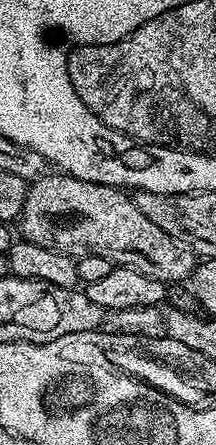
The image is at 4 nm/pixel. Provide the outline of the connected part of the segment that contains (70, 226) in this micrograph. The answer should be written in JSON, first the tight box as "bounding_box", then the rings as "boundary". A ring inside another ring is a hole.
{"bounding_box":[19,173,199,285],"boundary":[[[46,173],[32,180],[28,189],[19,220],[20,238],[26,243],[62,251],[76,260],[83,257],[107,257],[107,261],[116,266],[134,267],[139,269],[139,273],[147,273],[147,277],[155,277],[167,285],[173,285],[180,279],[188,280],[199,262],[198,256],[187,244],[177,243],[167,233],[163,233],[159,225],[154,225],[146,215],[139,213],[132,198],[124,190],[102,183],[88,183],[64,173]]]}

